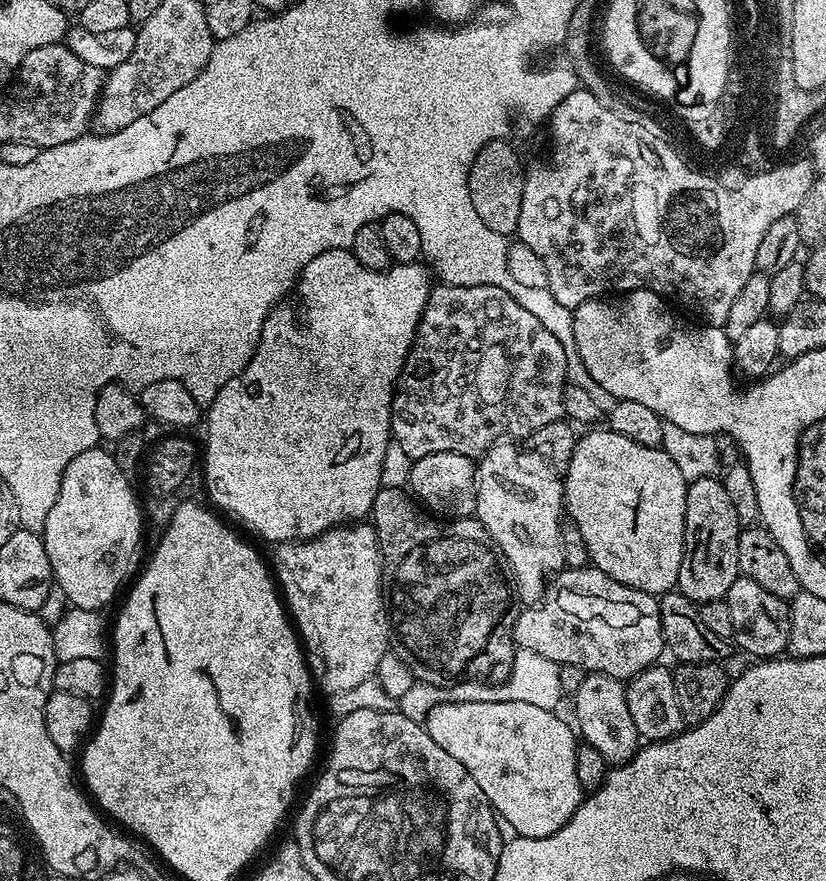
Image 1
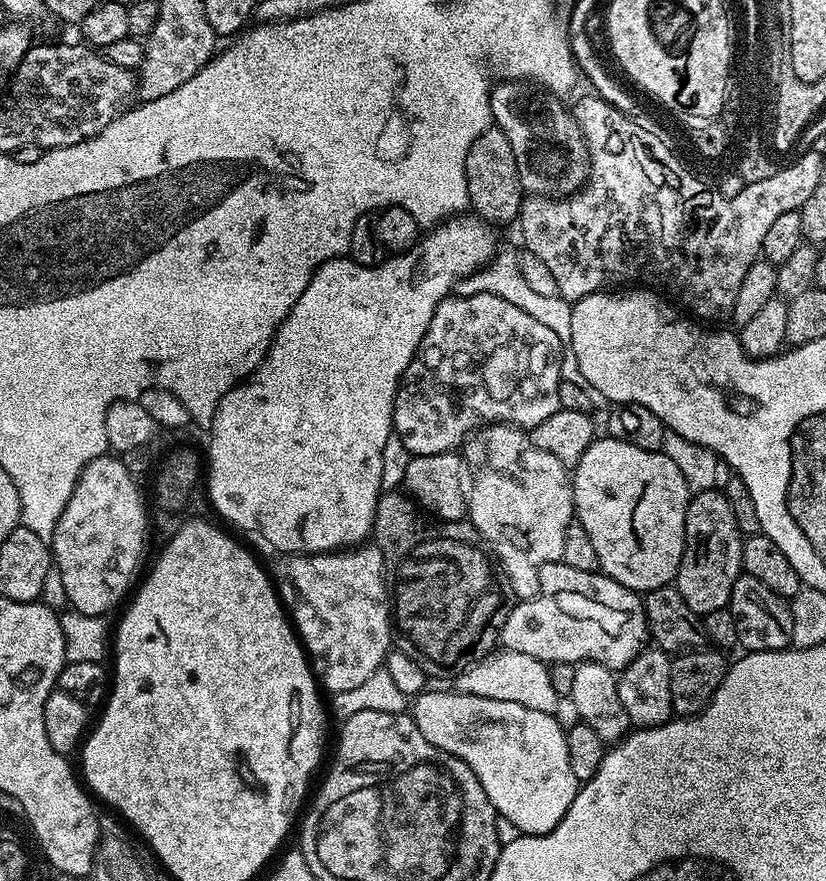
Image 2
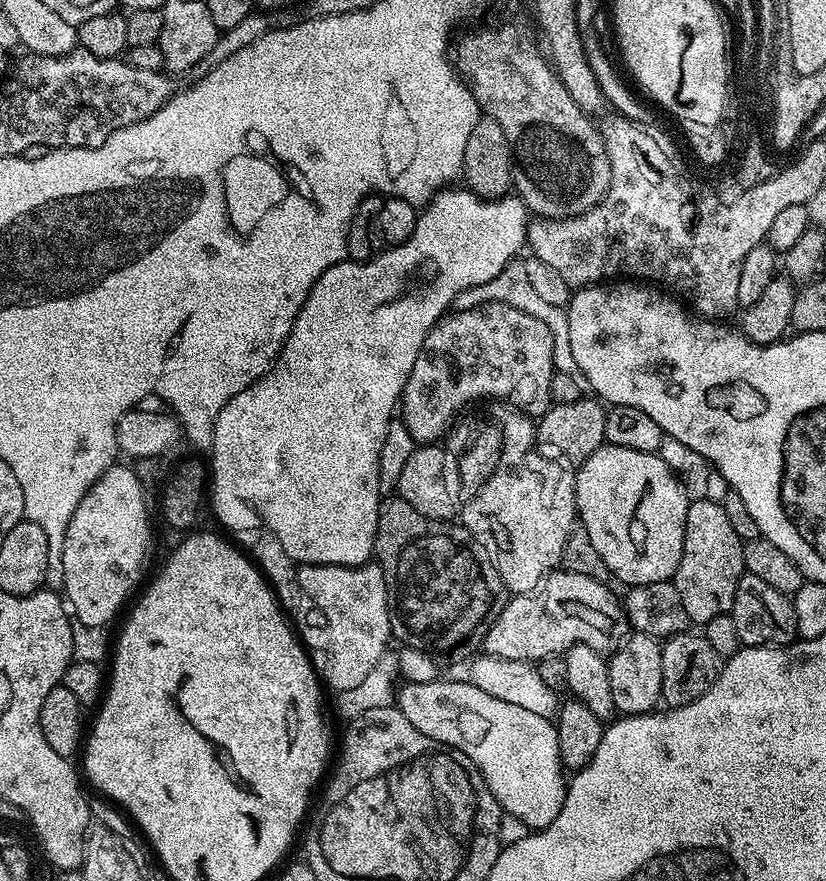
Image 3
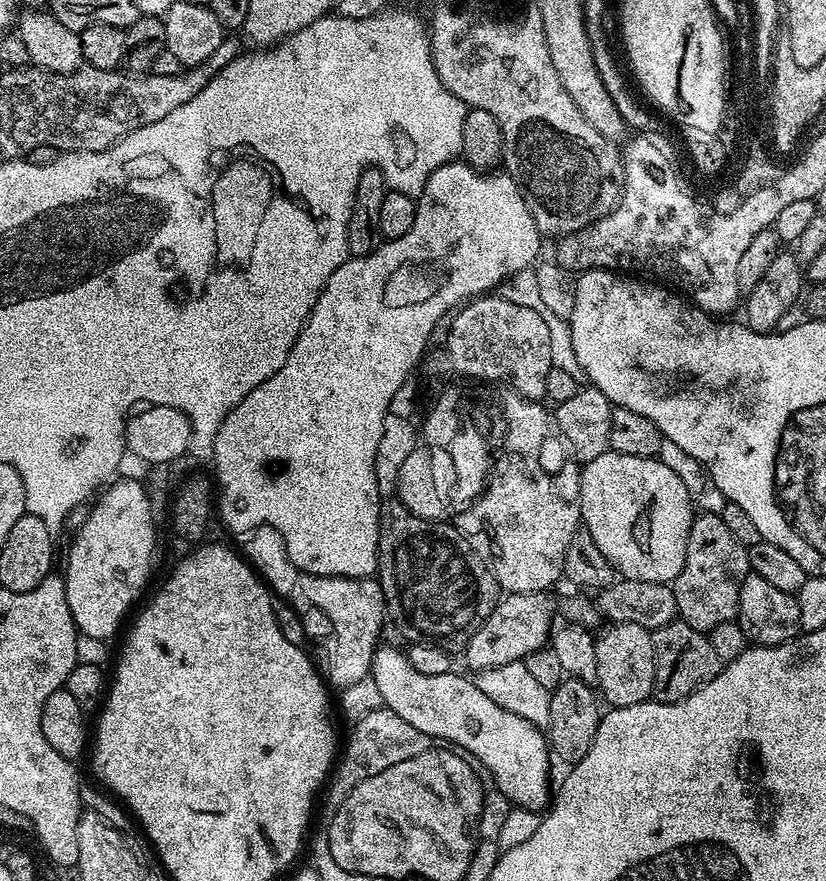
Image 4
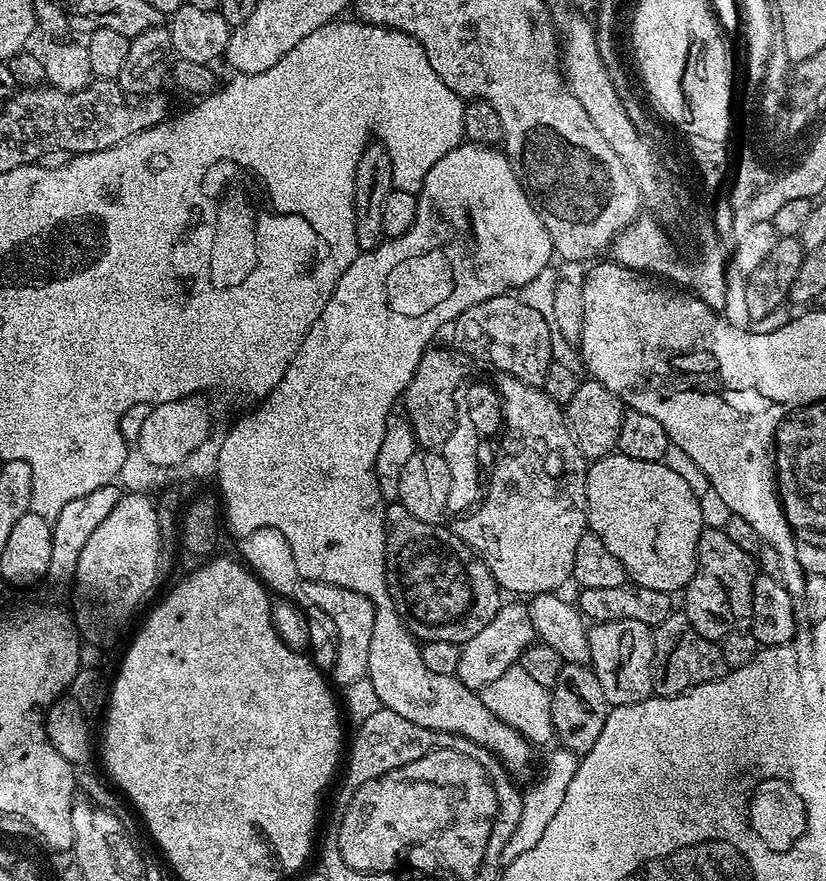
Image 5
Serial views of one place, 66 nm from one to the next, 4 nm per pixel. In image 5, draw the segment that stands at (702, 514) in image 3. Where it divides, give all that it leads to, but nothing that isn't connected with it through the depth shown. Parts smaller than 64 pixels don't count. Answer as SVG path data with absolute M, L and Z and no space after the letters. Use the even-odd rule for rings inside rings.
M705 527L696 547L696 569L682 590L682 611L690 626L694 626L702 638L713 642L723 640L731 632L747 629L752 619L750 598L756 577L754 560L749 552L734 546L723 527Z

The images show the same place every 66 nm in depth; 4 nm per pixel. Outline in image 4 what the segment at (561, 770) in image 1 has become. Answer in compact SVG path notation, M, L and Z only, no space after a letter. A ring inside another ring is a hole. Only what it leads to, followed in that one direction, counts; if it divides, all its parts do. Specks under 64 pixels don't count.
M377 647L370 673L372 680L378 682L378 690L381 691L384 699L383 707L398 714L398 718L410 722L410 726L414 726L414 730L422 730L422 734L442 738L446 742L462 746L462 750L474 754L477 765L483 767L485 773L491 776L493 782L498 786L500 793L513 805L540 810L549 803L550 745L541 729L526 722L526 718L518 718L518 714L510 714L506 710L502 710L502 706L498 706L498 702L490 702L490 698L486 698L486 694L482 694L482 690L478 690L478 686L471 679L459 680L456 674L446 676L418 674L418 670L414 670L414 666L410 666L407 651L400 649L399 652L396 648L384 647Z

